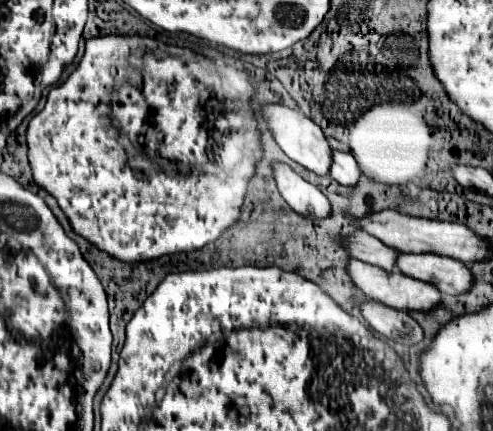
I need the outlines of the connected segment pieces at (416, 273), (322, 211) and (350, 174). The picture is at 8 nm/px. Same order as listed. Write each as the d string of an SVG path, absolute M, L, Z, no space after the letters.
M399 253L397 269L403 275L415 277L435 285L443 295L459 295L471 287L469 269L451 257L439 257L437 253Z
M273 163L273 177L281 197L289 203L297 213L317 219L329 215L327 197L301 175L297 175L287 163Z
M331 151L331 173L329 173L339 185L355 185L361 171L357 167L357 161L351 153L343 151Z

